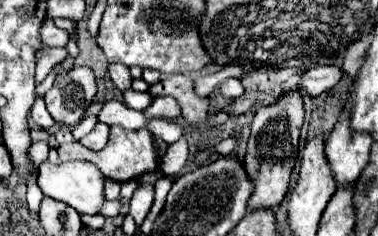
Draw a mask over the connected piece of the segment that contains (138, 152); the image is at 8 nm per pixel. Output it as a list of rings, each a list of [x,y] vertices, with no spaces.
[[[111,126],[109,142],[99,152],[91,152],[79,142],[61,144],[57,150],[59,150],[59,156],[61,156],[63,162],[71,162],[71,160],[91,162],[103,172],[105,178],[115,180],[115,182],[127,182],[127,180],[139,178],[145,172],[153,172],[157,168],[157,152],[155,152],[155,146],[153,146],[153,138],[151,138],[151,132],[145,130],[145,128],[133,132],[133,130],[123,130],[121,126]]]

